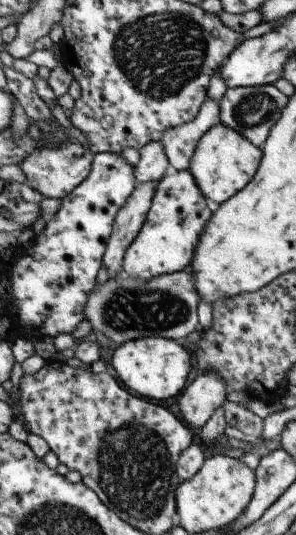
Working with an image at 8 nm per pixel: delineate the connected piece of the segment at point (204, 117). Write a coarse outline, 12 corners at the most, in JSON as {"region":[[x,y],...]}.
{"region":[[206,98],[192,121],[162,131],[169,165],[187,170],[198,139],[220,124]]}

